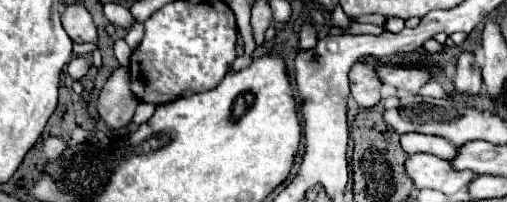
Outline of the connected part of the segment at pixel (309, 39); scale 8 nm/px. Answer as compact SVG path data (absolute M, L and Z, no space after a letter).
M305 24L299 32L299 46L303 50L309 50L309 48L313 48L313 44L317 44L317 34L309 24Z

